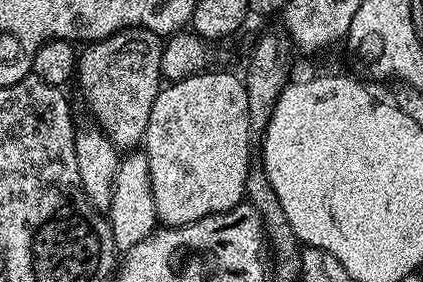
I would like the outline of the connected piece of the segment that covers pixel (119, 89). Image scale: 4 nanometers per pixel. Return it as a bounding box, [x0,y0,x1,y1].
[76,29,163,151]

